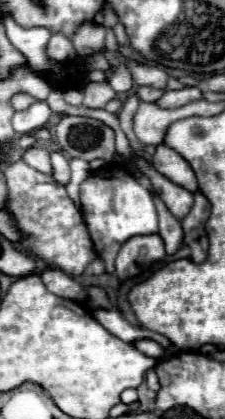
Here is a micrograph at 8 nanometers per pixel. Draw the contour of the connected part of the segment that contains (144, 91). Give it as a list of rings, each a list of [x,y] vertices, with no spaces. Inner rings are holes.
[[[137,87],[137,97],[139,97],[139,101],[147,101],[147,103],[153,103],[153,101],[157,101],[161,95],[163,95],[163,91],[159,91],[159,89],[153,89],[153,87]]]

